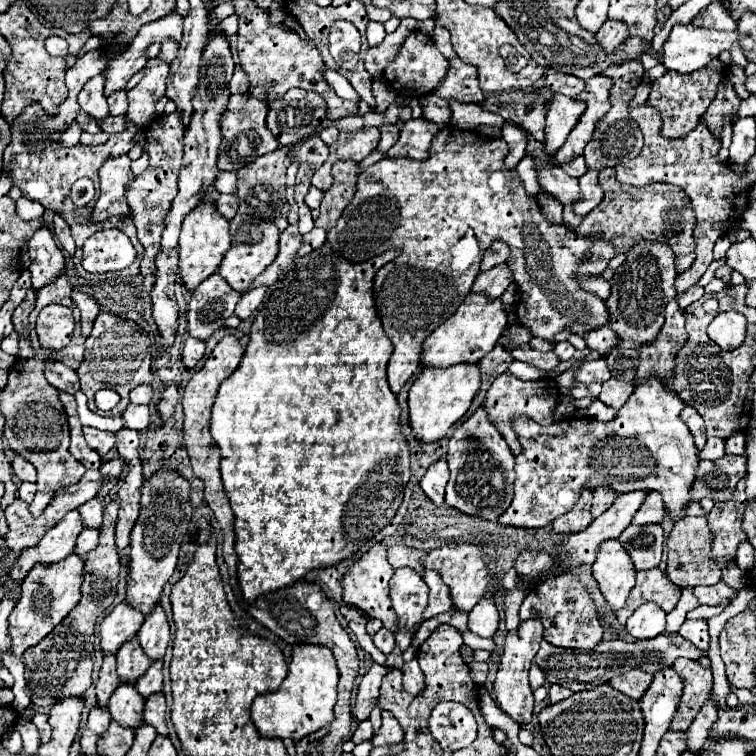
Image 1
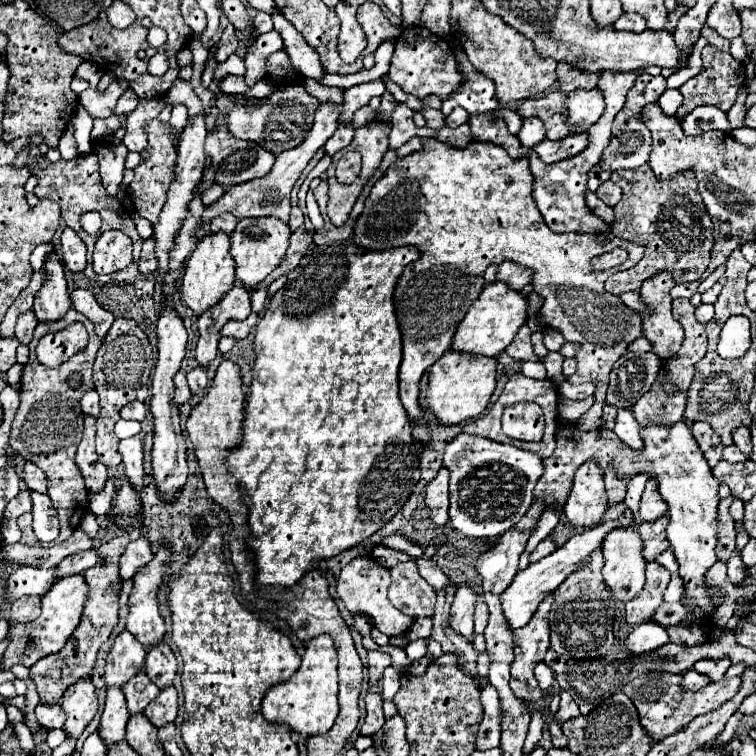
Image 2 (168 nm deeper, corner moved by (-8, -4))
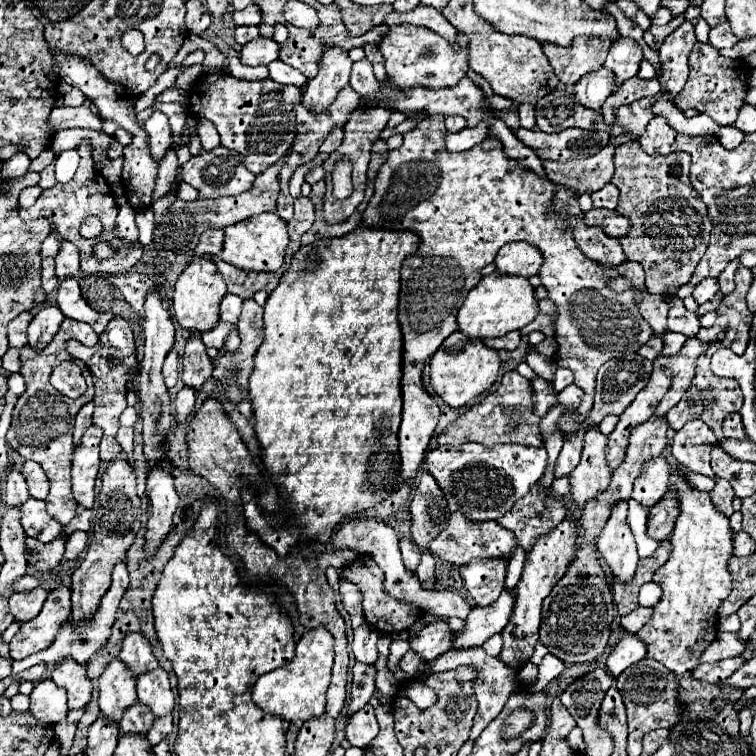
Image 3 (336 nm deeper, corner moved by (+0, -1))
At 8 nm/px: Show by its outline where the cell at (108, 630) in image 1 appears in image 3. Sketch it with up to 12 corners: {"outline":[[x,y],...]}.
{"outline":[[120,659],[100,677],[100,711],[120,727],[136,679]]}

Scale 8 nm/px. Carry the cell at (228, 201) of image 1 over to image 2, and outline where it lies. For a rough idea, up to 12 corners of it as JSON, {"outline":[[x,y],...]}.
{"outline":[[230,212],[218,214],[210,222],[210,232],[234,232],[238,218]]}

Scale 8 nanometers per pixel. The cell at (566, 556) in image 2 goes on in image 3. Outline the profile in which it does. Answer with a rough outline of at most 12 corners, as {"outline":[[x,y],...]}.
{"outline":[[514,591],[474,607],[454,633],[454,649],[480,647],[500,633],[514,607]]}

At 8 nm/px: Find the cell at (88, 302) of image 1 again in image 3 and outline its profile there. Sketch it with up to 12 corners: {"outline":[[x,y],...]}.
{"outline":[[60,281],[56,301],[64,317],[106,329],[112,313],[98,313],[84,301],[78,281]]}

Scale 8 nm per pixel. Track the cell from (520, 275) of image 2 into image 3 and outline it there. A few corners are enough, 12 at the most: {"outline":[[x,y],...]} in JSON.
{"outline":[[508,243],[494,263],[500,273],[532,277],[544,257],[528,243]]}

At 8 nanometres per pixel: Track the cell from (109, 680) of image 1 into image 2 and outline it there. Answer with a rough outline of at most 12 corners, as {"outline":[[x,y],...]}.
{"outline":[[108,686],[100,736],[108,746],[124,738],[130,712],[124,692]]}

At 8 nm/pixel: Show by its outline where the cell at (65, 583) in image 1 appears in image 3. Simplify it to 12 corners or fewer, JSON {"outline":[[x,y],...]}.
{"outline":[[50,591],[10,641],[18,661],[48,649],[70,617],[70,591]]}

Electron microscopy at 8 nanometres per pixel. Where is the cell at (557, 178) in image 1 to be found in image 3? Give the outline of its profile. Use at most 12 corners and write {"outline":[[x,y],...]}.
{"outline":[[590,209],[588,227],[600,227],[608,237],[630,235],[630,221],[616,211]]}

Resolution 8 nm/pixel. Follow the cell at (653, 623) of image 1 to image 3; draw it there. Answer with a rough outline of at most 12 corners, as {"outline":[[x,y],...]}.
{"outline":[[626,633],[608,655],[606,671],[616,679],[646,657],[646,643]]}

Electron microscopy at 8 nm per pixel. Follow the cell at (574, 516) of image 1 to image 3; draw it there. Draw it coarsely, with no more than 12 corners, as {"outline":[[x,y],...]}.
{"outline":[[592,427],[582,459],[570,473],[574,503],[584,505],[608,487],[608,437]]}

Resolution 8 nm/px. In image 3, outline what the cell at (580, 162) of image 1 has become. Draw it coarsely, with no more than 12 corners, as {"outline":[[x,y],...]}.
{"outline":[[610,141],[588,159],[544,159],[552,183],[584,193],[598,191],[614,175]]}

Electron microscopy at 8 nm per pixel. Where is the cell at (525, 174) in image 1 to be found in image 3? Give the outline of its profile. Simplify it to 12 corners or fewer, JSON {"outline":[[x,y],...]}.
{"outline":[[530,129],[514,135],[540,159],[584,159],[610,141],[606,131]]}

